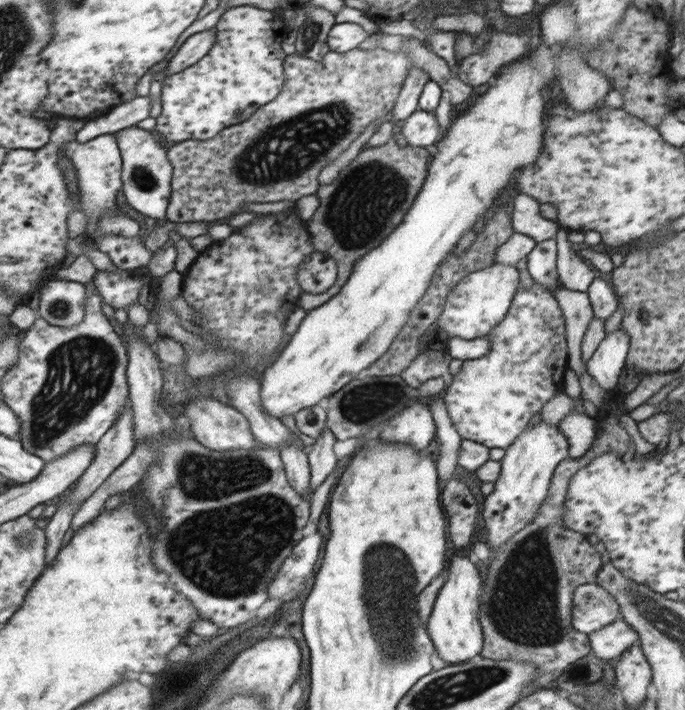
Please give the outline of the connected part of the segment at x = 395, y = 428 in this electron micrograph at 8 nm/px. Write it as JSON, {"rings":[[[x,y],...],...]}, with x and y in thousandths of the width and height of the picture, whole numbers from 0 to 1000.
{"rings":[[[613,566],[593,573],[582,586],[564,594],[553,617],[568,624],[596,625],[607,634],[623,634],[636,607],[626,568]]]}

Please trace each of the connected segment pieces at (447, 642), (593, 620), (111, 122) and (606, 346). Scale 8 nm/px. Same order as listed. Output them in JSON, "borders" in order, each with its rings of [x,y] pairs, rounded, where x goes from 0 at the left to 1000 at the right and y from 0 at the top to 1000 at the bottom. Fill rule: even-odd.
{"borders":[[[[670,776],[661,780],[654,794],[651,820],[638,837],[632,861],[628,863],[622,887],[631,900],[639,924],[654,937],[669,937],[699,924],[705,915],[705,885],[699,872],[701,838],[705,827],[701,806],[688,783],[674,782]]],[[[873,821],[839,824],[834,880],[853,893],[864,893],[893,879],[904,863],[899,844]]],[[[218,135],[193,137],[175,149],[169,148],[156,158],[130,169],[117,186],[111,187],[109,197],[123,203],[150,189],[164,190],[180,180],[197,177],[213,169],[219,161],[220,144]]],[[[907,461],[896,469],[885,470],[877,486],[870,492],[870,496],[855,510],[857,524],[873,538],[873,541],[885,551],[898,549],[904,541],[904,530],[912,518],[912,510],[918,494],[918,473]]]]}

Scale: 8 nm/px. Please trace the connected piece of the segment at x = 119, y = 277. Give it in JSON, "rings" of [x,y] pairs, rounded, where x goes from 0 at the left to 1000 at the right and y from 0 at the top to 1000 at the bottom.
{"rings":[[[169,379],[169,382],[149,382],[143,380],[136,392],[136,397],[152,421],[152,425],[161,430],[166,437],[187,437],[190,430],[200,427],[203,408],[209,400],[207,392],[199,393],[199,389],[191,389],[190,382],[180,379]]]}

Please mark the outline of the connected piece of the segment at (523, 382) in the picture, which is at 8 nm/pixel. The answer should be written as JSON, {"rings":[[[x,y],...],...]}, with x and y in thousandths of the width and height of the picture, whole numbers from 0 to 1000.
{"rings":[[[780,396],[772,406],[756,404],[736,449],[708,473],[714,476],[714,494],[705,503],[679,507],[645,556],[661,599],[676,618],[692,620],[712,632],[743,631],[785,589],[790,575],[823,551],[822,532],[831,510],[826,466],[813,420],[797,403]]]}

